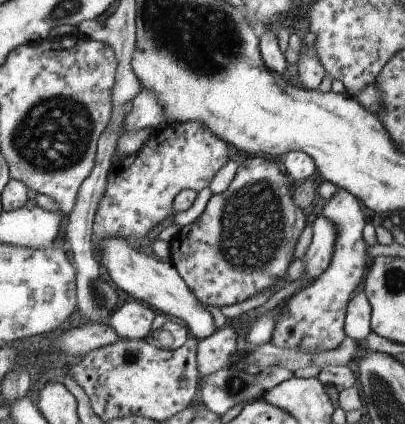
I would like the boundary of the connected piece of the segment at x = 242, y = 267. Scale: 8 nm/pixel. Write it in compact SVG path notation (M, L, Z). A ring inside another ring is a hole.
M247 156L246 159L241 161L241 165L237 165L233 179L231 179L231 183L227 185L227 189L225 189L223 193L212 194L201 215L187 227L181 228L180 233L168 242L168 261L173 266L173 269L179 273L179 277L183 278L183 283L187 285L187 289L189 289L189 291L191 291L201 303L212 305L217 308L225 307L227 305L235 305L261 291L271 288L273 284L284 277L289 264L294 260L293 251L296 241L303 230L303 227L307 224L307 221L305 221L306 213L301 211L301 209L299 209L297 205L294 205L292 201L292 191L290 188L293 184L294 183L289 180L289 176L281 173L281 169L279 169L273 161L269 161L269 159L264 159L263 157Z

